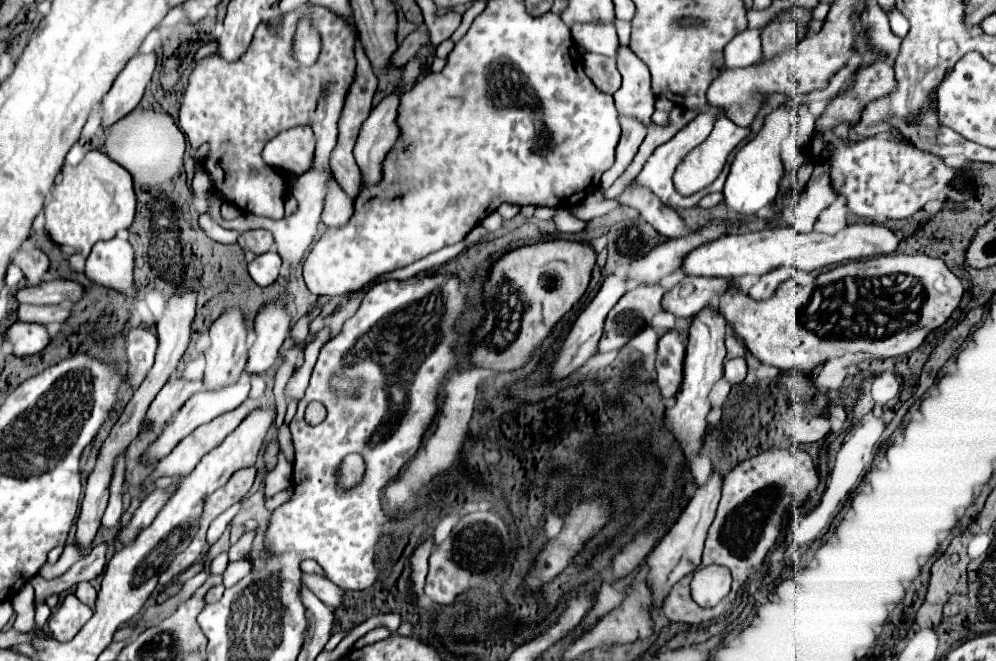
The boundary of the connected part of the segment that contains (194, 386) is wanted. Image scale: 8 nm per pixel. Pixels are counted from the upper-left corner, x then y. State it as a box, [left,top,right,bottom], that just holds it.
[147,378,203,432]

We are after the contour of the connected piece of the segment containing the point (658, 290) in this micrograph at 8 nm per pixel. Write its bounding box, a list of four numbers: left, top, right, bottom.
[599,284,667,352]

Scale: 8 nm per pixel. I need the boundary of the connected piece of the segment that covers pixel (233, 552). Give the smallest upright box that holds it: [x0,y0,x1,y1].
[228,531,255,562]

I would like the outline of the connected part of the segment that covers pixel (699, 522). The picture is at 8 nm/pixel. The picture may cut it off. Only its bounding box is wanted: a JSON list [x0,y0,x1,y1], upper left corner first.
[647,470,723,608]

